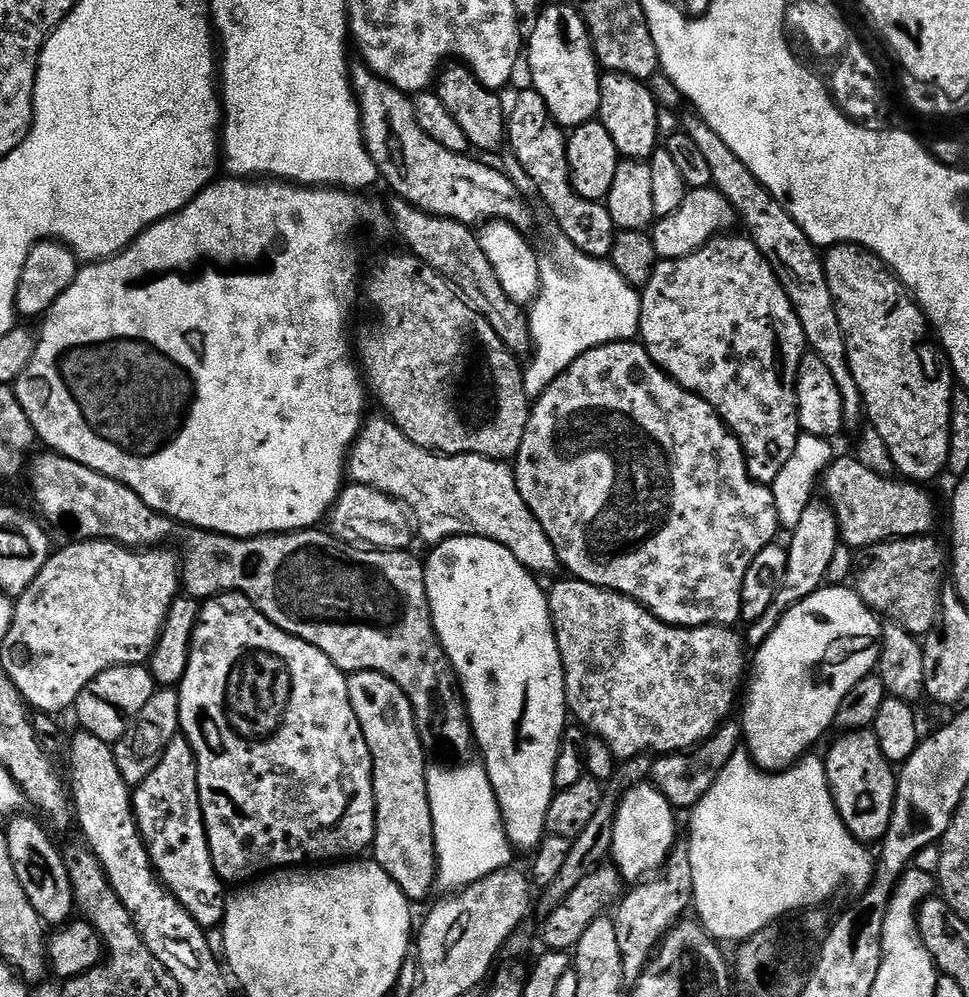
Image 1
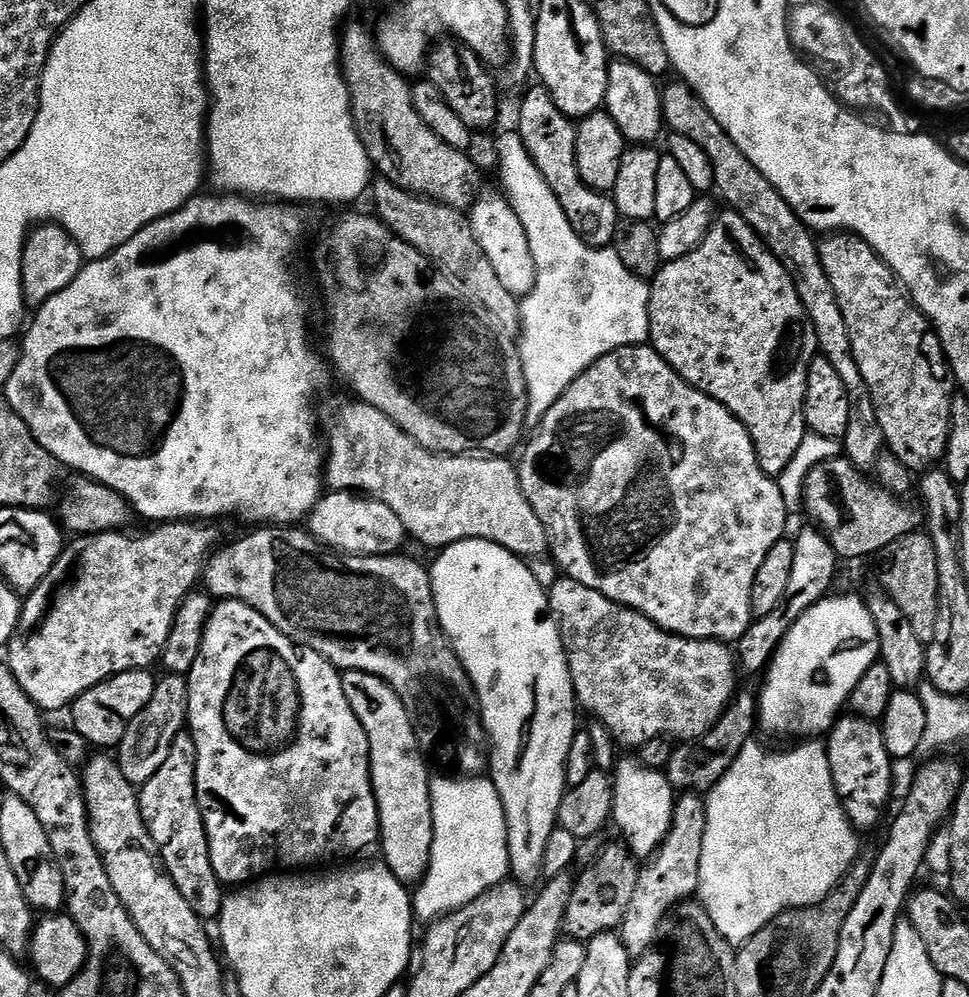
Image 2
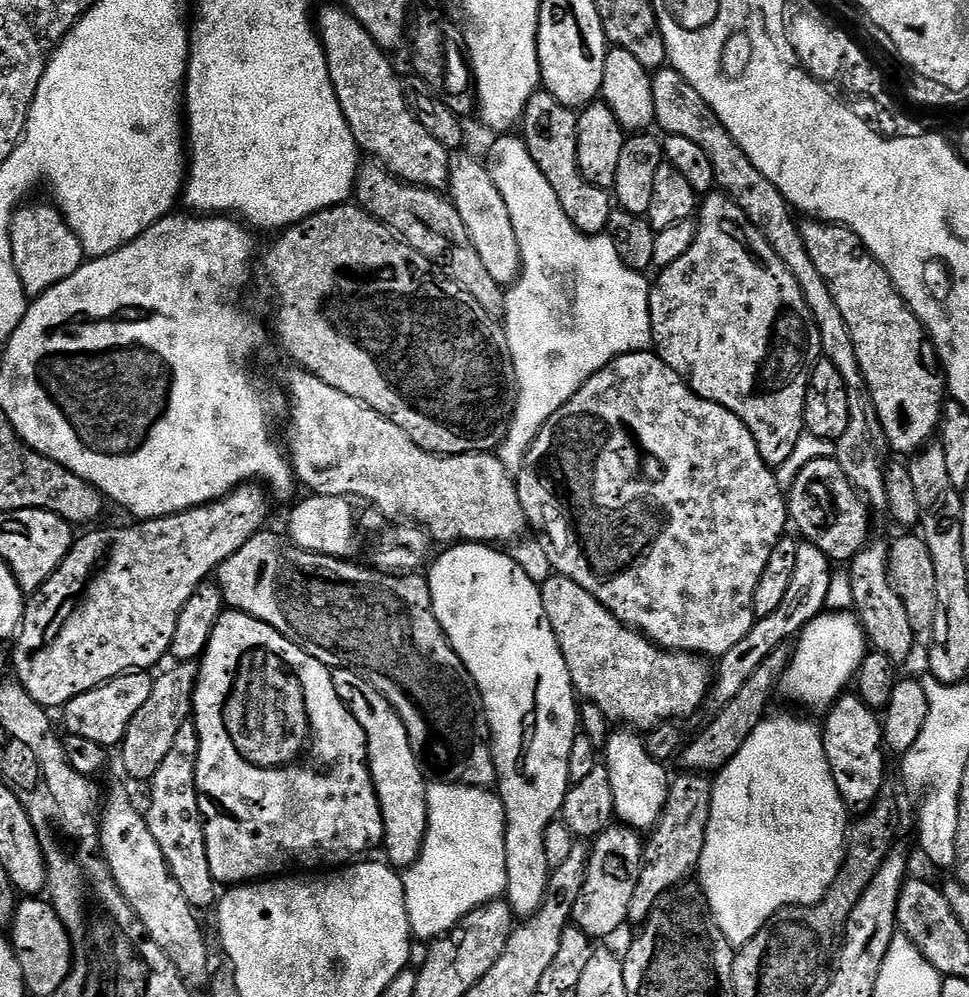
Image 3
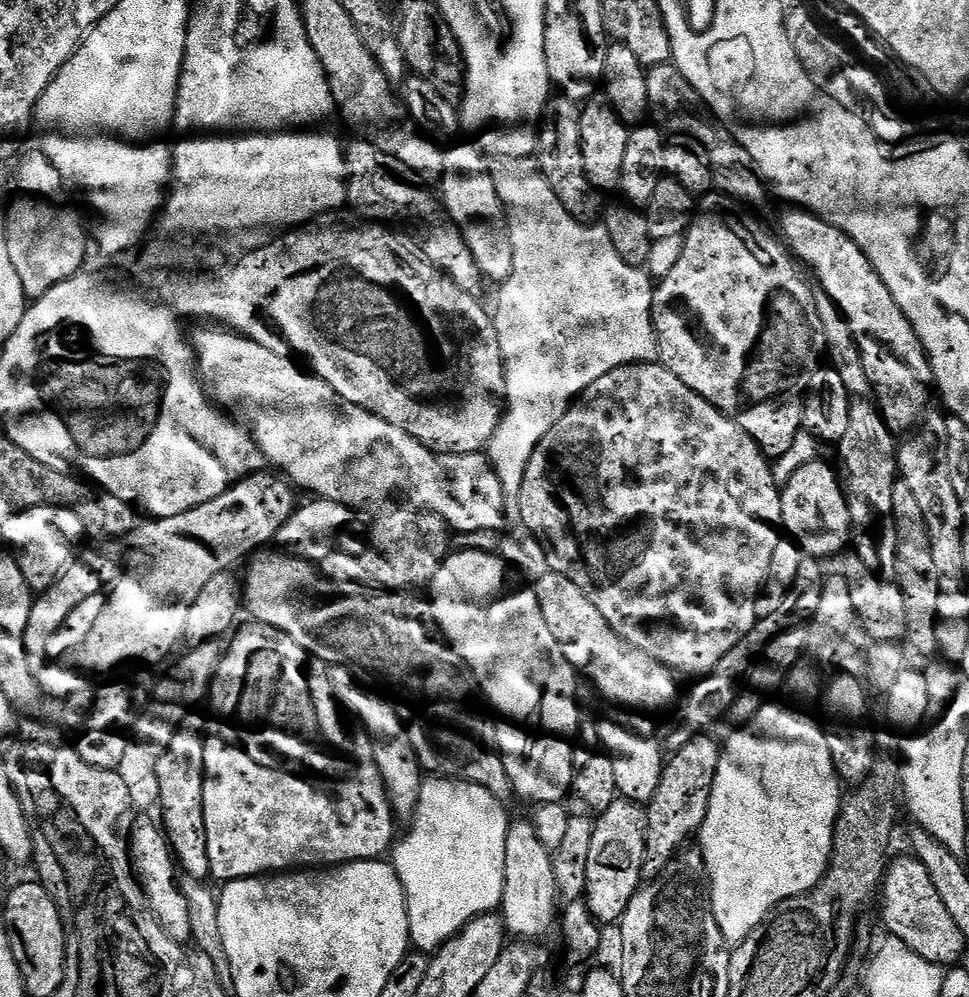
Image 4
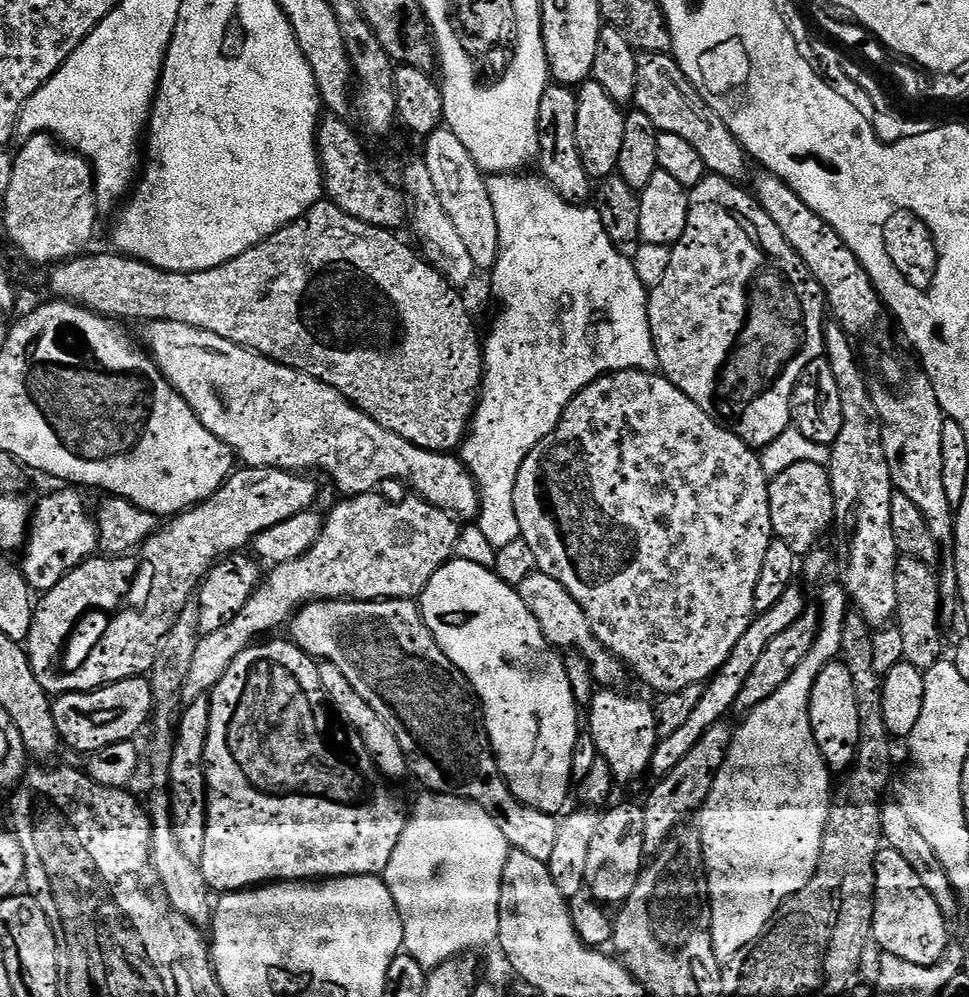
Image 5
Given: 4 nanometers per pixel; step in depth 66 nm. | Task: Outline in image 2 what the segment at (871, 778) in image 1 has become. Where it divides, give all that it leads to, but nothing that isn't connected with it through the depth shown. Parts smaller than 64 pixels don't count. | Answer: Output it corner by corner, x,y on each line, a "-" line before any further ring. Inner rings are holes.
860,714
841,715
826,736
830,774
844,813
853,828
872,828
884,816
892,796
892,755
886,750
883,727

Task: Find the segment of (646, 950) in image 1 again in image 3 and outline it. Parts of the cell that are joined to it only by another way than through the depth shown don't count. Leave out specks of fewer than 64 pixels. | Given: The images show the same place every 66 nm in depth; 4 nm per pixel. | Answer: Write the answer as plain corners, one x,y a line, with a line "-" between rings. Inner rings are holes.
683,774
671,781
668,786
666,806
660,821
651,829
644,844
644,863
640,865
638,886
634,886
634,898
630,898
628,924
643,925
649,913
662,897
687,881
699,865
700,855
706,846
706,830
710,822
713,781
704,774

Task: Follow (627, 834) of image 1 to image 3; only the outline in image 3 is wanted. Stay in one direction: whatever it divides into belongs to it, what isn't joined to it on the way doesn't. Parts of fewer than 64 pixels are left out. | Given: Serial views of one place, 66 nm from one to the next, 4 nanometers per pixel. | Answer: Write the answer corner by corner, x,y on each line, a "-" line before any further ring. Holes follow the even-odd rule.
632,730
613,731
602,749
602,760
608,769
610,787
613,790
615,819
633,830
655,828
668,797
670,775
664,769
667,767
646,754
643,739

